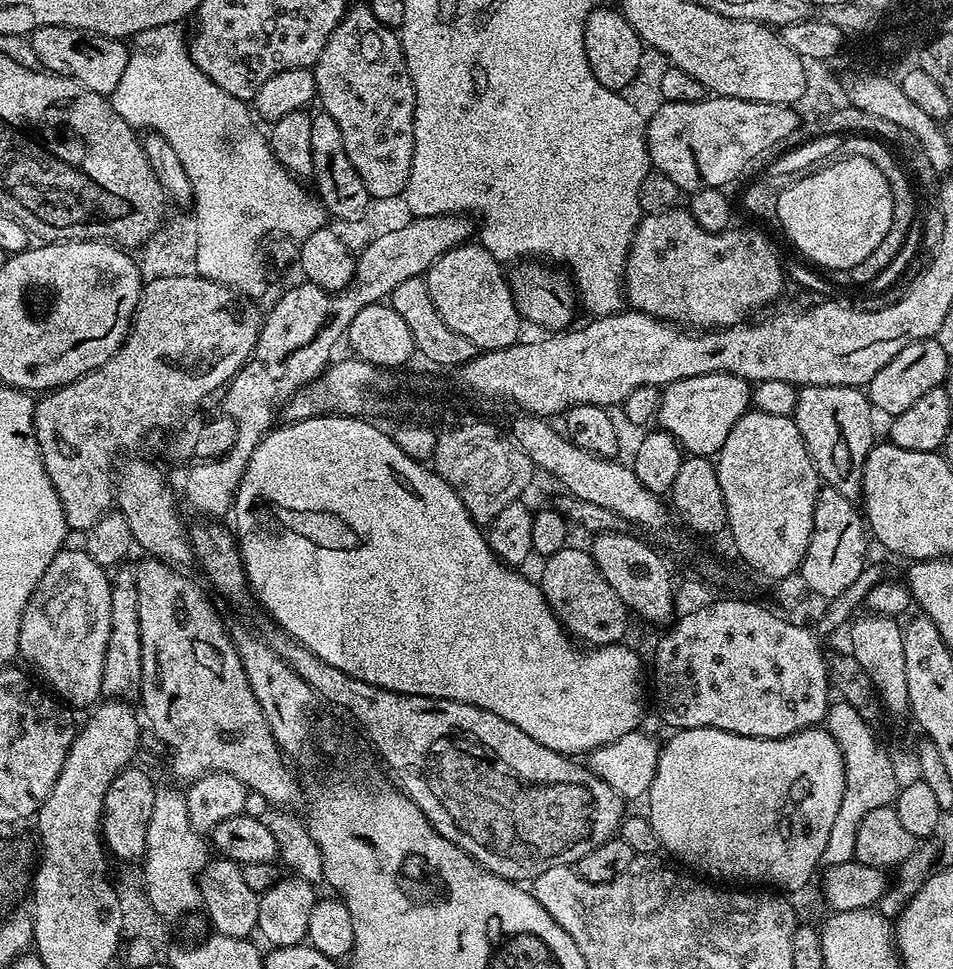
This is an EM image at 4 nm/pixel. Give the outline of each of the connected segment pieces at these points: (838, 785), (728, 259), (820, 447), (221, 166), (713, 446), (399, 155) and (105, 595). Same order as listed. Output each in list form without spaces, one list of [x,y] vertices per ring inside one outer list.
[[[817,726],[802,729],[777,740],[766,740],[762,737],[739,736],[726,730],[714,728],[682,728],[671,733],[668,741],[663,741],[658,770],[654,774],[654,782],[648,788],[646,815],[652,824],[654,834],[658,838],[661,849],[672,856],[677,856],[684,864],[693,868],[696,874],[721,876],[724,880],[749,880],[752,886],[767,886],[772,890],[783,890],[785,893],[796,892],[804,888],[812,880],[816,867],[821,867],[826,842],[830,842],[830,826],[834,826],[834,818],[838,815],[838,806],[842,806],[844,793],[844,759],[842,750],[827,727]]]
[[[677,206],[667,208],[664,212],[654,212],[645,215],[641,219],[636,232],[632,236],[632,245],[628,251],[628,261],[624,264],[624,282],[622,287],[627,303],[635,311],[644,312],[647,316],[654,317],[655,320],[667,320],[675,322],[680,326],[691,326],[696,330],[715,330],[718,328],[731,328],[734,324],[745,323],[746,318],[751,317],[748,315],[759,304],[768,304],[771,300],[779,298],[780,291],[784,288],[784,282],[786,283],[786,272],[782,267],[782,262],[780,266],[780,260],[776,257],[775,250],[768,245],[768,240],[762,233],[751,232],[750,229],[739,228],[739,226],[733,226],[726,232],[707,232],[706,230],[702,230],[702,226],[698,226],[698,222],[694,222],[692,213],[688,211],[687,207]]]
[[[810,384],[796,394],[794,419],[812,465],[827,487],[838,490],[842,498],[853,502],[864,495],[864,467],[874,443],[872,416],[874,409],[860,388]]]
[[[167,24],[166,26],[158,26],[151,28],[145,32],[137,32],[134,37],[134,43],[140,49],[133,51],[126,62],[126,70],[122,70],[122,78],[118,78],[118,86],[110,94],[110,103],[112,109],[122,117],[132,128],[137,130],[147,130],[148,132],[157,132],[162,138],[166,138],[166,142],[170,142],[170,146],[174,146],[174,154],[178,154],[178,158],[182,158],[182,166],[186,166],[186,174],[192,183],[192,199],[194,201],[192,210],[194,210],[194,223],[196,227],[197,248],[196,248],[196,271],[197,275],[205,277],[210,281],[216,281],[219,284],[232,288],[233,291],[239,292],[249,298],[257,298],[266,290],[264,282],[264,270],[257,254],[258,246],[266,236],[274,234],[282,238],[291,239],[295,242],[301,242],[308,238],[310,234],[318,229],[327,227],[328,215],[324,208],[315,197],[312,197],[306,189],[303,188],[301,181],[293,176],[288,169],[284,168],[282,162],[278,160],[272,149],[269,137],[264,136],[258,129],[252,125],[254,121],[253,113],[250,111],[249,105],[243,100],[234,98],[234,94],[226,94],[226,90],[219,88],[214,82],[210,82],[210,78],[206,78],[206,74],[202,74],[202,70],[198,70],[198,66],[192,61],[192,56],[188,53],[188,44],[186,36],[184,40],[183,27],[180,24]]]
[[[729,372],[682,378],[673,384],[663,385],[654,420],[663,431],[680,442],[685,453],[712,458],[722,450],[726,434],[734,430],[734,422],[749,411],[752,391],[749,381]]]
[[[367,3],[351,5],[317,58],[314,75],[319,107],[338,122],[346,158],[358,170],[369,197],[403,196],[414,158],[416,91],[399,35],[382,26]]]
[[[68,546],[46,566],[46,574],[42,574],[26,610],[22,610],[22,626],[18,630],[19,659],[24,659],[23,663],[73,709],[91,709],[104,690],[102,670],[106,646],[110,642],[111,593],[109,573],[79,547]]]

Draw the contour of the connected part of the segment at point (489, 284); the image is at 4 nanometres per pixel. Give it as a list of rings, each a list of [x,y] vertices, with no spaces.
[[[469,242],[460,244],[454,250],[442,254],[442,258],[438,258],[438,262],[434,262],[434,266],[426,273],[430,298],[438,314],[442,314],[442,322],[446,322],[450,330],[458,330],[462,338],[470,338],[470,342],[474,342],[477,350],[486,352],[502,350],[521,339],[522,317],[516,308],[516,300],[512,297],[512,288],[506,279],[506,272],[500,269],[500,264],[501,261],[492,253],[487,252],[483,244]]]

